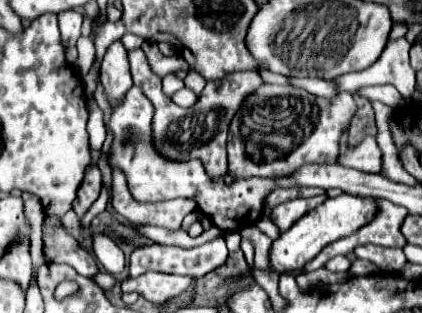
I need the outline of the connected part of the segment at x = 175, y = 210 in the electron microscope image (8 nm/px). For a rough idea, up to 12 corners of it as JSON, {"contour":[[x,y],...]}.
{"contour":[[113,168],[111,204],[133,224],[179,230],[195,200],[137,202]]}

